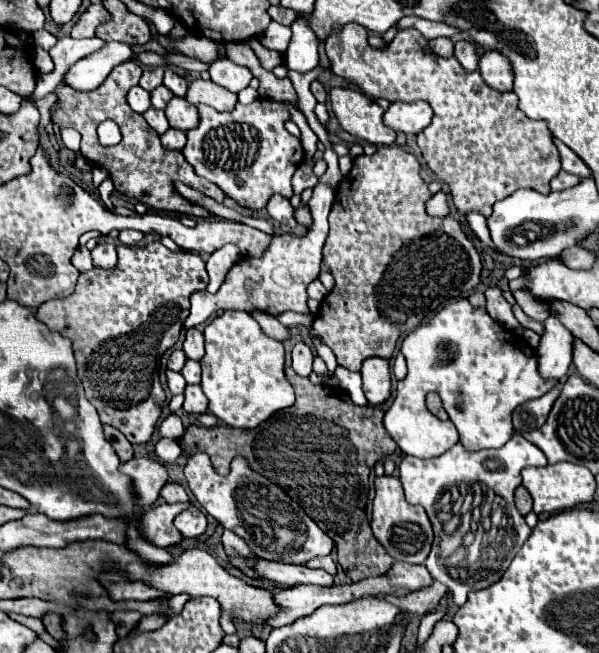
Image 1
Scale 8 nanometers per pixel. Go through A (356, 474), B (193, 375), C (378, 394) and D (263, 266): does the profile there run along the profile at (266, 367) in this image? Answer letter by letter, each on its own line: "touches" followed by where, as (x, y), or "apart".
A: touches (286, 406)
B: touches (200, 372)
C: apart
D: touches (235, 309)

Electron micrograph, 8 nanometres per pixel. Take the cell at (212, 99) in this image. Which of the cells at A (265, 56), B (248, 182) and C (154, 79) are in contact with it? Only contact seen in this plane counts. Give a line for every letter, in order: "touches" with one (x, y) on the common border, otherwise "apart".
A: apart
B: touches (216, 108)
C: apart

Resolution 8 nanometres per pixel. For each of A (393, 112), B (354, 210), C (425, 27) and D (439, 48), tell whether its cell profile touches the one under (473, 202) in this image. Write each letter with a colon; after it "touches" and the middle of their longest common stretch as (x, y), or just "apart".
A: touches (415, 101)
B: touches (364, 93)
C: touches (417, 30)
D: touches (435, 52)

